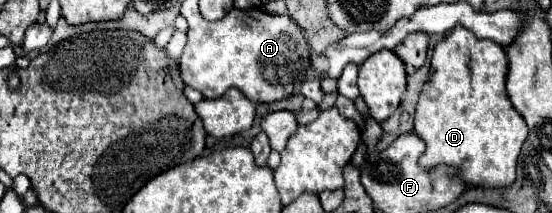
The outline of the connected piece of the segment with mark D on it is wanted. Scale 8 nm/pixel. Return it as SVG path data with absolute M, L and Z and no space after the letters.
M455 25L449 37L437 43L431 57L431 71L419 93L415 109L415 133L425 141L427 149L419 159L421 169L453 167L455 175L469 187L507 187L515 181L517 157L527 139L527 125L511 105L505 93L507 57L503 47L491 39L479 39L463 25Z

